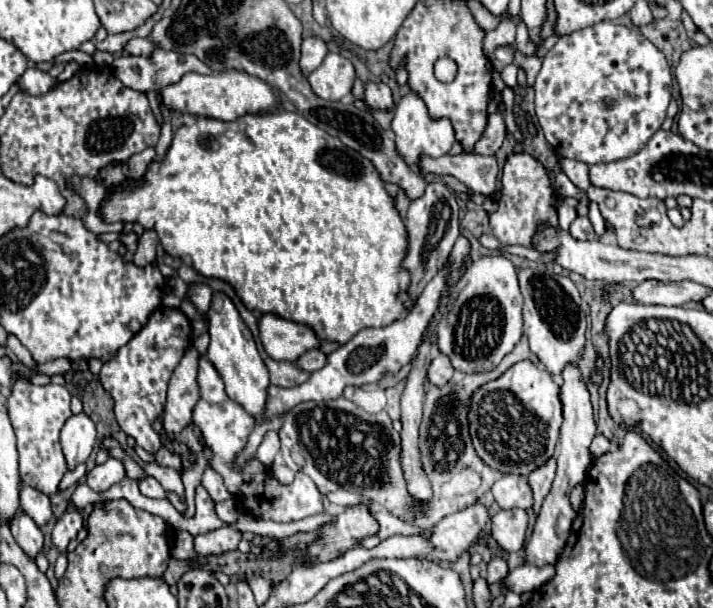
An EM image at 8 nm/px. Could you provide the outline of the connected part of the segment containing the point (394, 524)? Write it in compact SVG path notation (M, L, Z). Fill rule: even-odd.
M373 507L371 515L379 521L379 539L387 539L391 535L413 535L413 533L427 533L425 529L419 529L415 525L405 523L403 519L391 515L385 507Z

